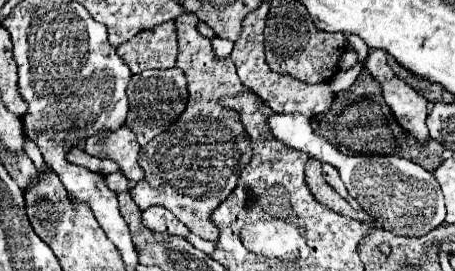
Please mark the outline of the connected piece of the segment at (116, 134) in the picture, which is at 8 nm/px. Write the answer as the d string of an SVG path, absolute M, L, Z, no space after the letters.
M123 125L121 129L109 131L109 133L95 133L85 141L85 151L95 157L107 157L119 163L121 173L129 181L141 181L143 169L137 165L139 157L139 143L135 139L135 133L129 129L129 125Z

